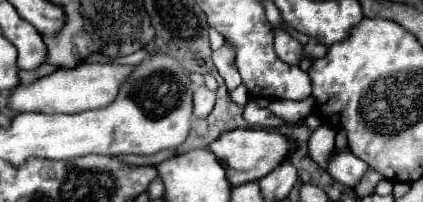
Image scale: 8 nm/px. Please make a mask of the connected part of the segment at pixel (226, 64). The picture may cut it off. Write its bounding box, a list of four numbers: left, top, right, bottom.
[213,41,241,91]

